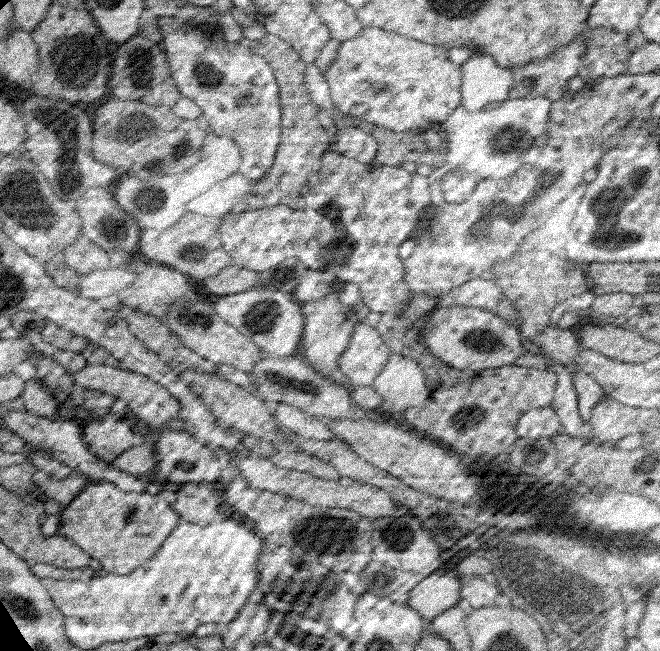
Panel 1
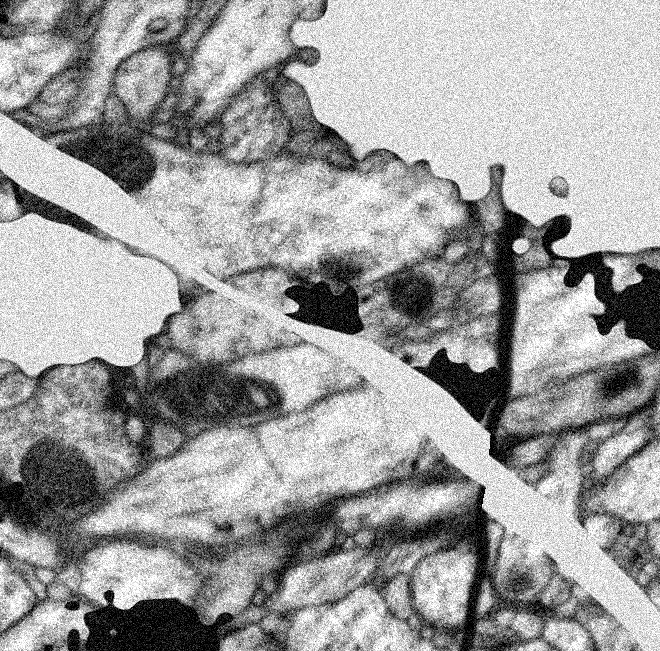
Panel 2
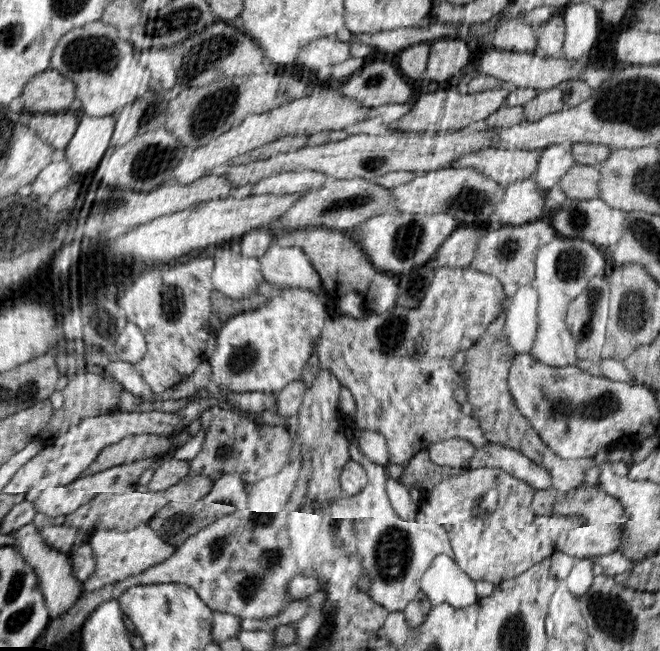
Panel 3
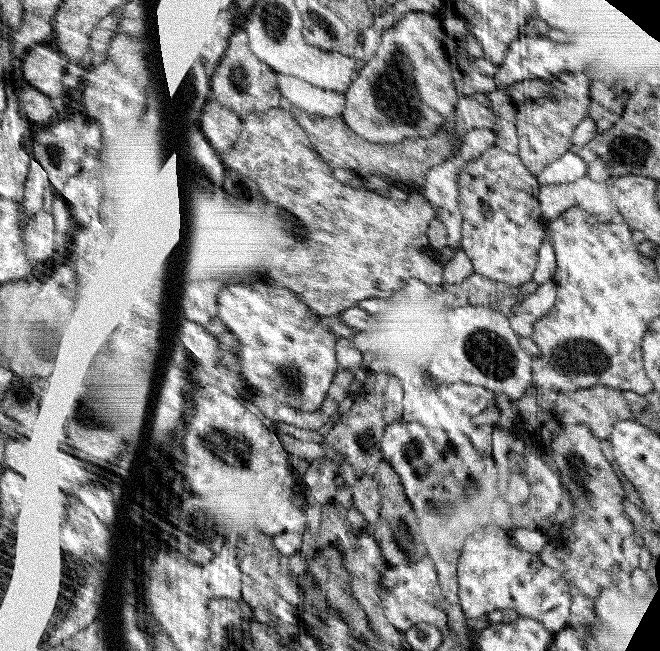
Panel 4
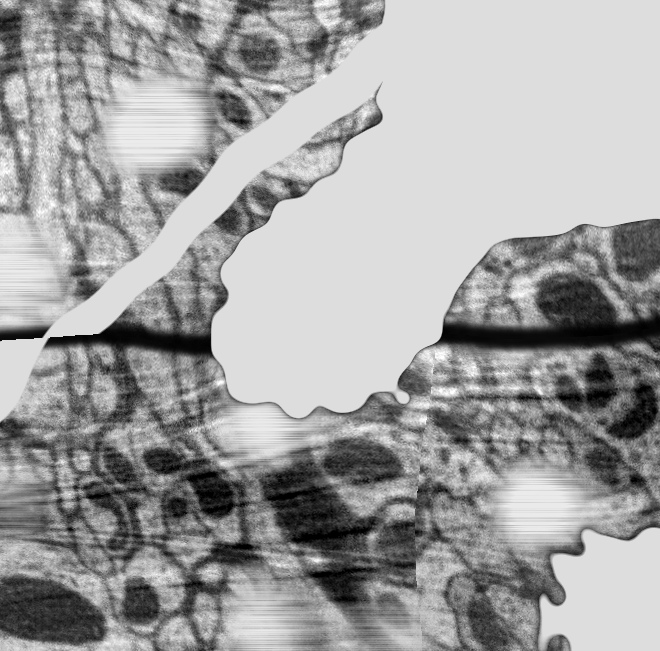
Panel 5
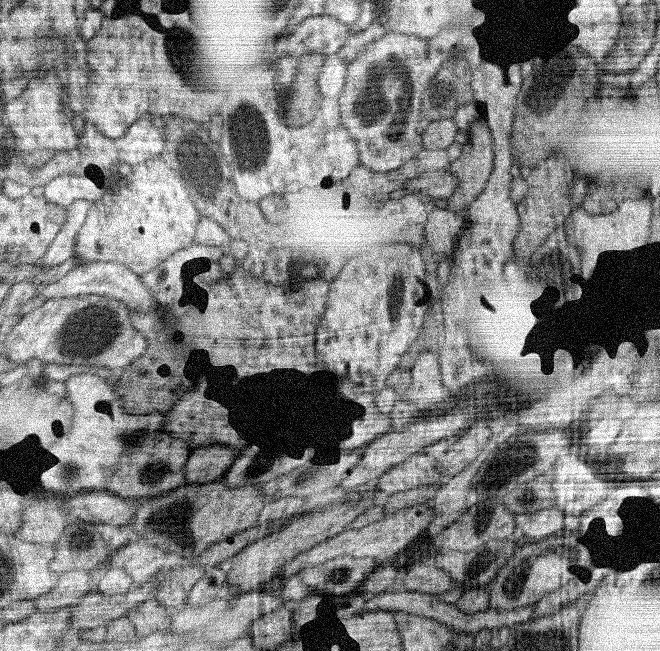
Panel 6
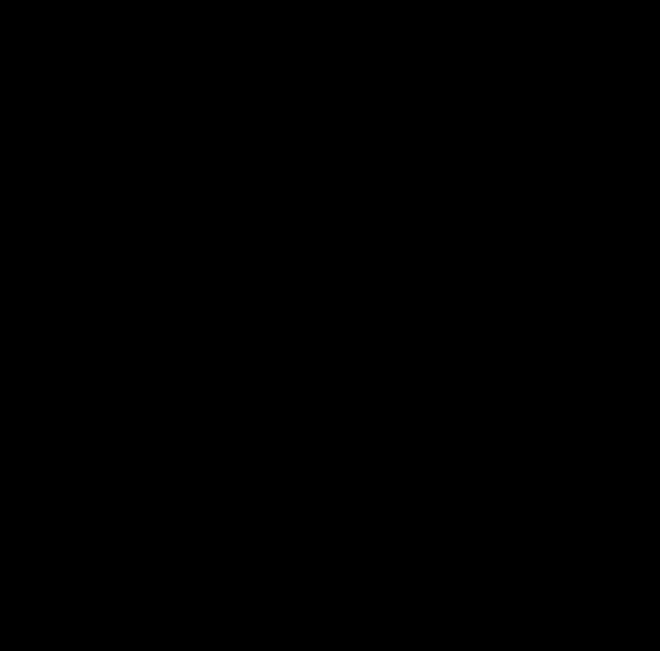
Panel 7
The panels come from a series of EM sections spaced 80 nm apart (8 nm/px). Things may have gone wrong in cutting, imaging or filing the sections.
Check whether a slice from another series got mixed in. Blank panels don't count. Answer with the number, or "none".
2

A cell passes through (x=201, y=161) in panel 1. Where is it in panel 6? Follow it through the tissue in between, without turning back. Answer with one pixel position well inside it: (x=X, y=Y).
(x=76, y=464)

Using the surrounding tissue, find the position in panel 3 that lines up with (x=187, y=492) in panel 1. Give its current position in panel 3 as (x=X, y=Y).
(x=354, y=64)

